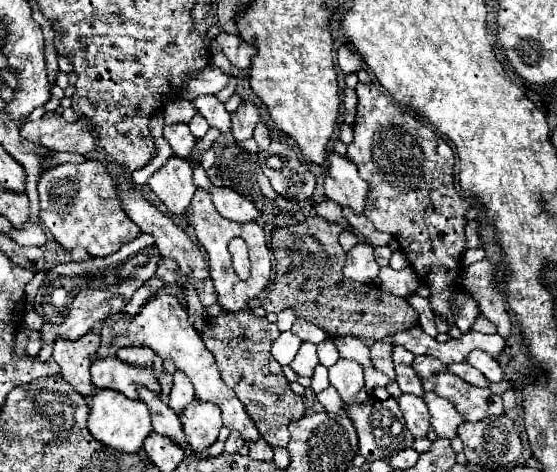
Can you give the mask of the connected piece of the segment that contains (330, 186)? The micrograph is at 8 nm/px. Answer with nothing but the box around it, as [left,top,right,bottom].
[325,154,369,214]

